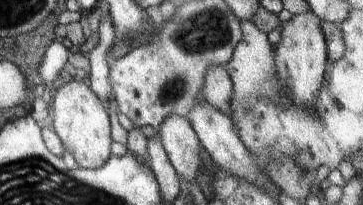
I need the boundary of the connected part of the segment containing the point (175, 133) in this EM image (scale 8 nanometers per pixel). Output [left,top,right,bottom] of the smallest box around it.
[158,115,203,184]

